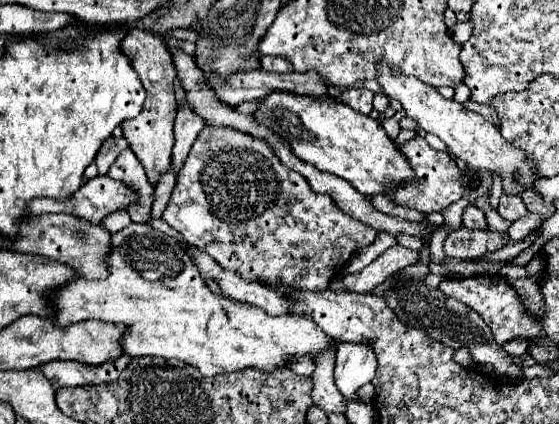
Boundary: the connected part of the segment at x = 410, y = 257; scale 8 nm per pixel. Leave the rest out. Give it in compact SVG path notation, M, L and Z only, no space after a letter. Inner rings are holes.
M394 245L394 247L386 249L376 261L372 261L362 271L358 271L354 275L350 275L350 273L342 275L342 281L344 281L344 287L352 293L368 293L376 285L380 285L384 279L394 275L396 271L400 271L406 265L412 265L416 261L418 261L418 251Z

